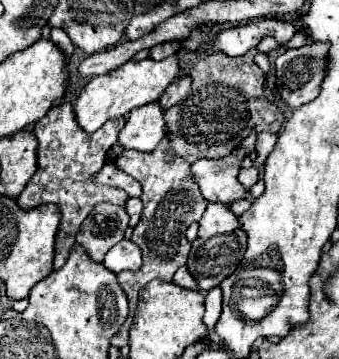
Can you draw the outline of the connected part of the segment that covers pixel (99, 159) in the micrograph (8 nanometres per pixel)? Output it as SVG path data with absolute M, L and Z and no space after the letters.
M59 103L51 107L51 111L35 123L35 137L39 141L37 145L37 171L23 189L23 193L17 197L17 205L21 209L35 209L43 203L55 203L61 211L61 221L65 227L59 227L55 235L55 269L63 267L69 249L75 245L75 235L83 223L83 219L91 213L91 209L101 201L111 201L115 205L125 205L127 195L121 189L103 187L95 181L95 175L99 169L107 163L107 153L111 145L117 141L119 131L123 129L125 119L117 117L107 121L99 131L85 133L79 129L73 107L69 103Z

